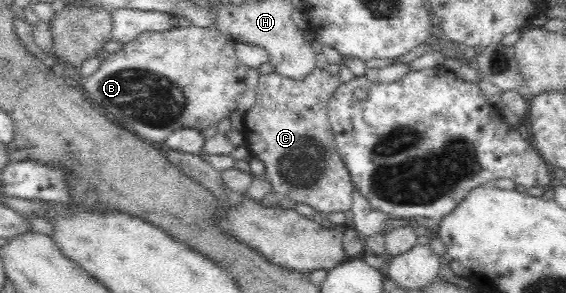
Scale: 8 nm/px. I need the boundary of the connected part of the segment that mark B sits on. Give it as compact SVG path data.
M194 24L189 27L174 27L164 32L146 31L138 34L130 42L123 43L121 49L108 54L106 58L100 59L99 67L91 75L82 77L79 87L89 100L101 108L110 120L120 124L123 128L138 135L146 142L162 142L165 141L170 133L178 129L196 129L197 131L204 130L209 126L215 126L223 118L229 118L231 113L236 111L241 94L246 90L246 70L247 66L239 61L234 48L233 42L226 38L218 29L206 29Z

